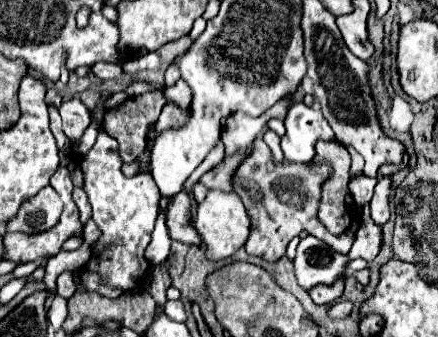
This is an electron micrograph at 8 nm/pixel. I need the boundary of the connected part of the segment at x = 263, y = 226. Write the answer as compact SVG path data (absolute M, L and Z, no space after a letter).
M255 138L249 148L249 154L243 158L243 162L237 166L231 178L233 192L241 196L247 216L251 218L251 232L245 242L247 252L263 256L265 260L279 260L285 254L285 248L291 242L291 238L297 236L301 230L307 230L309 234L327 242L335 252L347 254L355 239L354 232L346 231L340 236L327 234L327 228L315 218L319 204L319 186L329 176L329 172L331 170L327 164L309 166L285 162L279 168L271 158L269 146L261 138Z

